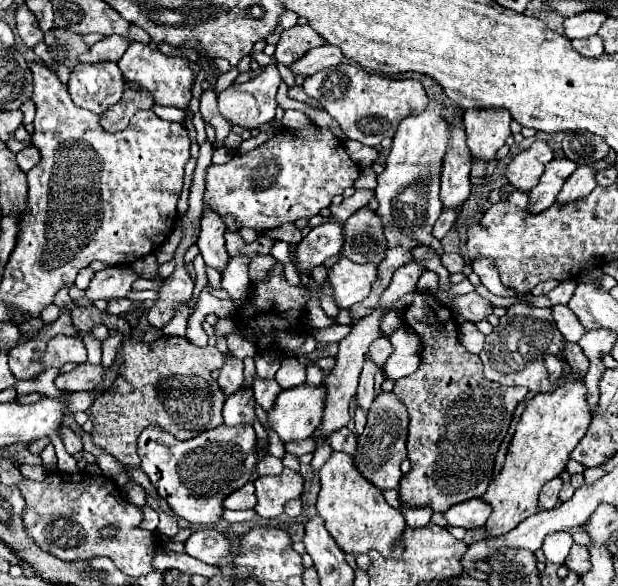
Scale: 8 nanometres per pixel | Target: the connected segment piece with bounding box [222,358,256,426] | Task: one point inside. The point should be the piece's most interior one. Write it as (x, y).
(241, 408)

